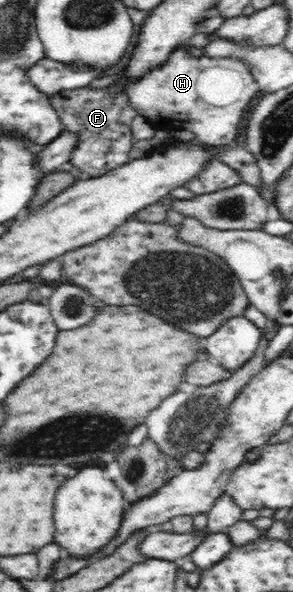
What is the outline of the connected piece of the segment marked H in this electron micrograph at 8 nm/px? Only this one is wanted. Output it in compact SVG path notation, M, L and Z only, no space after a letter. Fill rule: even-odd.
M199 31L190 41L180 45L172 53L172 59L130 85L128 100L142 117L150 119L156 130L162 129L162 125L169 131L186 129L203 143L227 145L236 138L248 103L261 89L243 61L233 57L191 56L188 47L203 49L206 39L206 34Z

